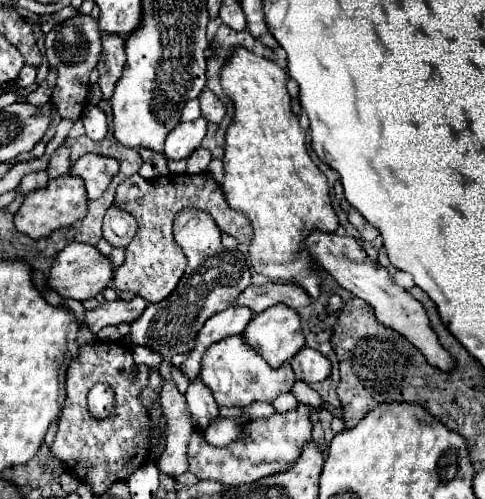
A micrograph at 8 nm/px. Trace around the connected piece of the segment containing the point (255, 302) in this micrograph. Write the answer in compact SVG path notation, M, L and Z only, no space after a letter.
M268 281L264 285L250 285L240 297L236 299L234 305L238 307L248 307L254 315L266 311L272 305L288 305L292 309L300 309L308 305L312 299L306 295L306 291L298 285L292 283L274 283Z

